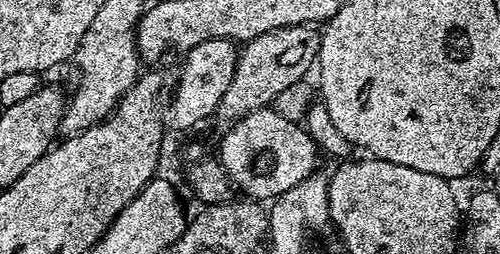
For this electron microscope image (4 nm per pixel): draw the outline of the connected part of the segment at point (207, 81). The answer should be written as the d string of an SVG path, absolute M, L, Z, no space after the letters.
M215 38L213 40L203 40L203 44L195 44L195 48L191 48L190 50L184 51L183 58L185 58L185 63L181 66L181 75L177 78L177 87L173 90L173 98L171 94L171 101L168 103L167 106L167 114L168 117L171 119L171 126L173 129L173 126L177 130L189 130L192 128L192 126L197 126L200 124L201 121L204 120L205 117L208 116L208 114L214 115L217 111L217 106L219 103L223 100L223 94L227 92L228 85L232 82L232 77L235 76L235 68L236 68L236 62L238 58L238 47L234 45L230 39L227 38Z

